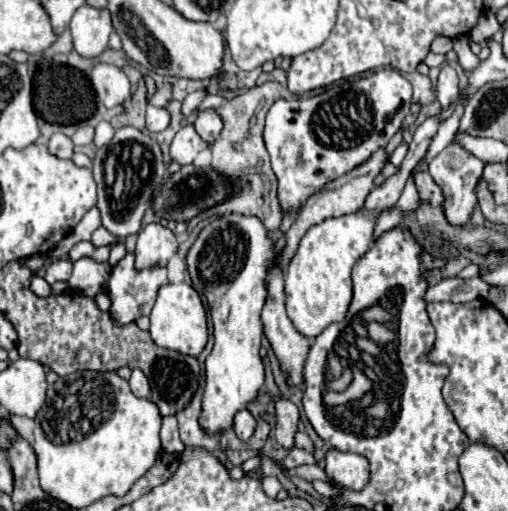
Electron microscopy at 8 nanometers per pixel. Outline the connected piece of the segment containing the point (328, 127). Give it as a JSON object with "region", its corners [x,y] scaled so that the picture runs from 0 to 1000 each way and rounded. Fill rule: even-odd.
{"region":[[[744,135],[732,147],[709,151],[701,159],[665,159],[646,174],[638,174],[630,186],[575,198],[547,194],[524,225],[520,276],[535,311],[535,331],[547,346],[547,386],[559,413],[575,413],[579,405],[594,401],[646,354],[685,339],[717,311],[724,311],[744,288],[756,288],[787,252],[795,229],[807,217],[807,205],[811,205],[811,166],[780,135]]]}

